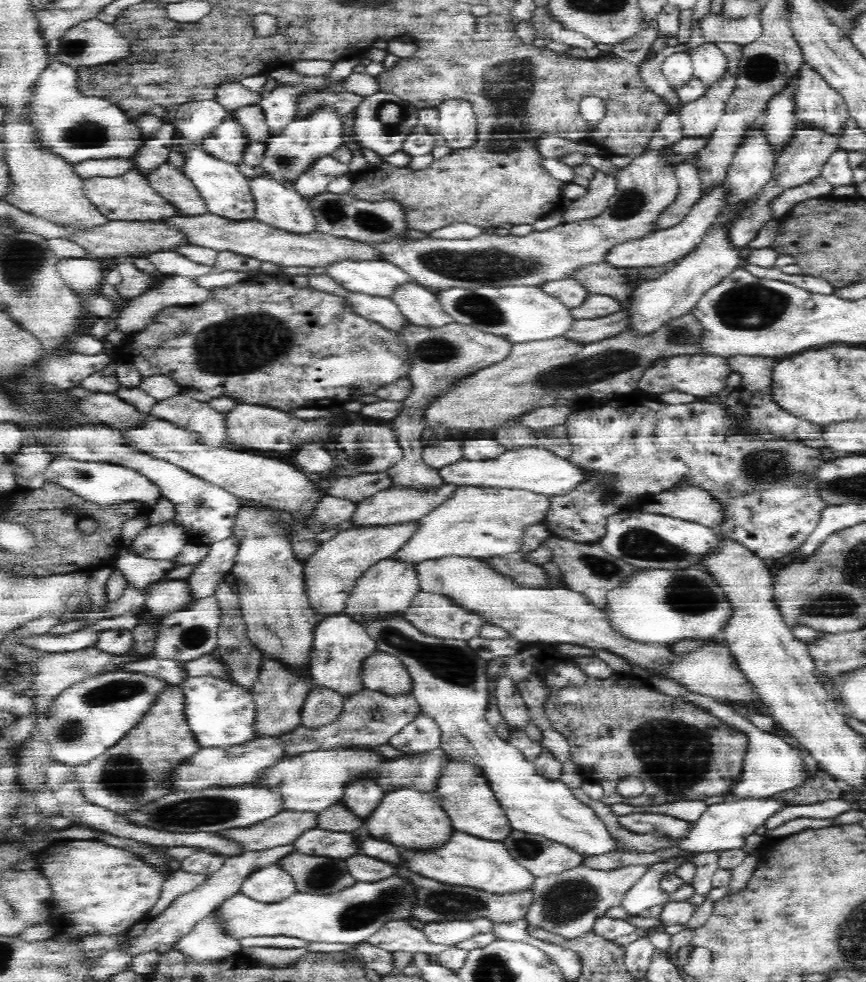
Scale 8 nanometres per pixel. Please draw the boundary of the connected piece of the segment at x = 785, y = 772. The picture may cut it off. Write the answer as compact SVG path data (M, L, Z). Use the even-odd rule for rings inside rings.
M685 693L678 697L680 702L695 706L720 719L722 723L730 728L734 728L748 737L748 749L744 756L741 772L737 776L737 780L732 783L719 795L723 802L734 804L734 802L742 802L742 800L754 800L770 797L772 794L783 792L784 790L802 785L809 776L802 771L803 763L801 762L801 750L793 748L785 740L782 740L774 733L769 733L758 729L748 719L735 712L732 707L722 705L722 703L700 696L694 693Z

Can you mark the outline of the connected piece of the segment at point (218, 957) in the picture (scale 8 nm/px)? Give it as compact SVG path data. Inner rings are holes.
M214 913L205 916L186 936L182 936L174 942L174 944L172 944L174 945L173 950L190 957L190 959L196 961L196 963L204 964L218 961L225 963L226 961L230 961L235 953L240 952L240 950L238 950L240 943L238 940L224 935L224 933L220 931L220 927L214 923L212 916L214 916Z

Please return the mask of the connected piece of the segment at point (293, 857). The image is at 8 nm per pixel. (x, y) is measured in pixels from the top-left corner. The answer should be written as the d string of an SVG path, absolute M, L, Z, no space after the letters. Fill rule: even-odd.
M290 853L278 864L294 879L297 893L314 896L338 894L356 886L348 872L345 859L332 860L325 856Z

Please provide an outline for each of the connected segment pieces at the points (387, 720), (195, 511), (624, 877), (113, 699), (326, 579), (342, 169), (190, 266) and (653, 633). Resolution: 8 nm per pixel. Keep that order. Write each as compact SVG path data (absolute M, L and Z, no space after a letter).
M364 689L358 694L345 697L336 720L322 724L318 728L308 728L300 724L294 730L278 736L256 737L242 744L232 744L228 747L202 747L200 753L196 754L192 760L188 760L188 764L174 772L172 782L176 782L178 791L257 783L284 759L337 747L377 747L386 744L420 710L420 705L412 694L388 696L381 692Z
M78 424L76 428L60 428L50 430L50 432L32 432L26 431L25 452L50 452L55 456L70 456L76 460L84 460L88 462L105 462L113 465L123 466L136 471L138 474L146 477L152 484L158 487L158 490L168 500L171 500L175 506L175 521L181 522L188 531L188 540L195 545L211 545L218 542L233 532L234 525L237 521L238 513L243 507L244 500L240 496L236 496L228 492L225 488L218 486L216 483L202 478L186 468L182 468L177 464L172 464L163 458L156 458L152 453L148 454L131 444L131 440L117 428L106 427L105 425L96 424Z
M585 865L558 873L535 878L531 889L532 904L526 910L524 921L528 928L538 928L573 941L594 930L598 918L610 907L620 906L625 893L646 872L644 865L629 865L613 870L596 870Z
M128 670L116 671L92 678L87 678L84 682L70 686L68 690L53 700L53 705L57 708L55 715L49 718L37 718L38 726L42 736L46 736L52 756L58 762L66 764L82 764L88 760L94 760L104 756L108 748L120 742L130 731L134 731L143 720L150 716L155 704L166 694L172 687L178 687L179 684L172 684L165 678L156 678L151 674L143 672L132 672Z
M419 520L396 522L396 524L356 525L340 531L323 542L316 554L312 556L312 560L308 562L308 566L305 566L307 589L312 606L323 616L340 614L356 580L374 564L392 558L395 552L420 530L420 527Z
M331 156L317 162L317 165L305 172L300 180L293 184L293 189L308 202L327 191L328 183L332 178L340 175L352 175L349 165L342 164Z
M176 251L149 254L147 259L155 264L156 269L162 275L182 276L195 280L200 276L211 274L211 266L198 264L198 262L194 262L194 260L190 260L187 256L182 256Z
M705 568L686 570L649 570L636 573L627 585L612 591L608 606L604 608L611 617L611 625L632 640L648 643L673 644L683 640L708 642L716 640L734 614L734 605L715 576Z

